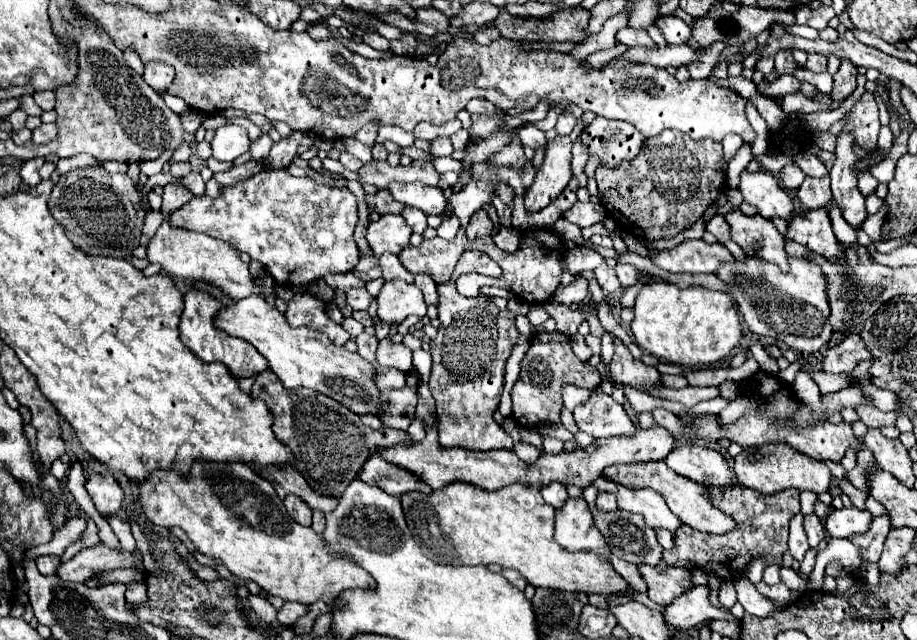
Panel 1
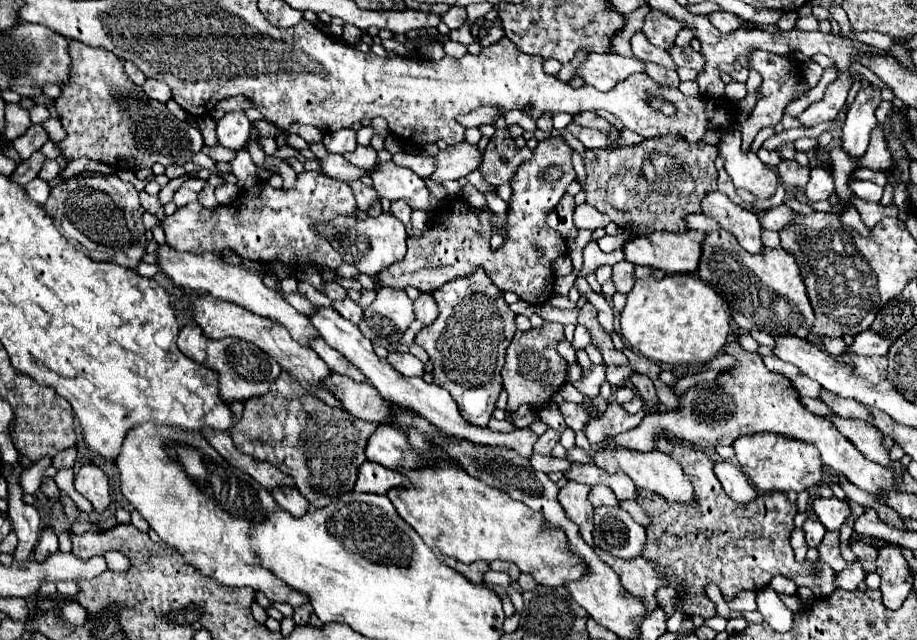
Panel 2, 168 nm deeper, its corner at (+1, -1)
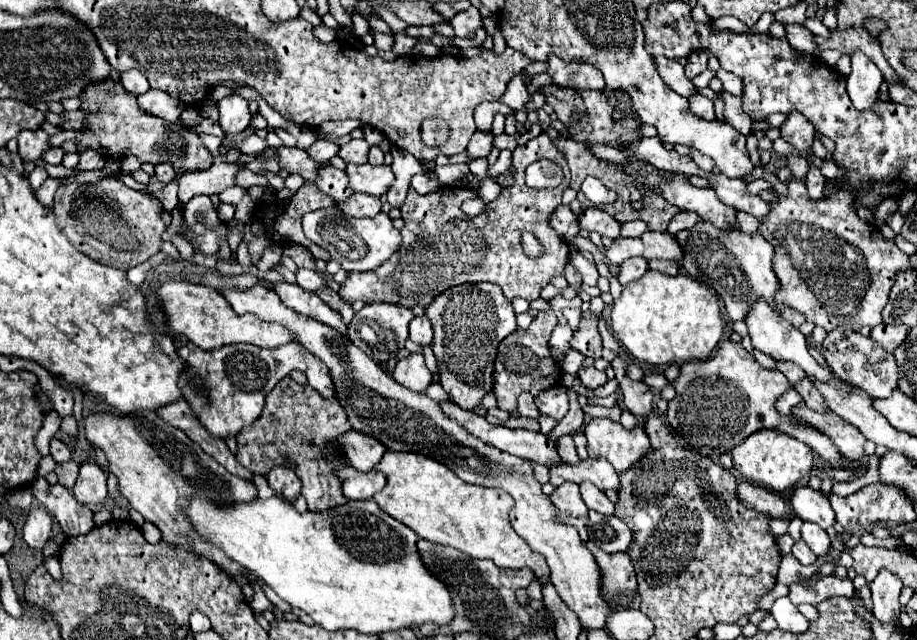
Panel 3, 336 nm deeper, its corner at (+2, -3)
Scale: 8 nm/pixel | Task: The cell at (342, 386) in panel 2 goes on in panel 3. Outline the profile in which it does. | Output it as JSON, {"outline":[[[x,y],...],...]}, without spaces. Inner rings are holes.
{"outline":[[[186,343],[184,347],[178,349],[178,355],[188,361],[188,365],[196,375],[202,375],[204,395],[198,395],[194,389],[186,385],[190,379],[190,371],[180,379],[182,389],[190,407],[202,421],[202,425],[214,437],[220,437],[220,439],[224,439],[226,435],[236,435],[244,425],[254,423],[254,419],[258,419],[258,415],[262,413],[266,395],[292,369],[300,369],[308,377],[308,383],[322,397],[334,399],[334,381],[330,379],[330,371],[326,369],[326,365],[314,355],[310,355],[306,349],[302,351],[302,345],[298,347],[296,343],[282,345],[276,349],[260,349],[256,345],[222,345],[210,351],[204,351],[194,343]]]}

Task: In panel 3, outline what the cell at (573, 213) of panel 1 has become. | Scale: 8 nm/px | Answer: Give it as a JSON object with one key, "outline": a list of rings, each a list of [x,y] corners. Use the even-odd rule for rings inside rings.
{"outline":[[[596,207],[582,209],[578,215],[578,225],[586,231],[596,231],[612,239],[616,239],[620,233],[620,223],[614,217],[610,217],[606,211],[600,211]]]}

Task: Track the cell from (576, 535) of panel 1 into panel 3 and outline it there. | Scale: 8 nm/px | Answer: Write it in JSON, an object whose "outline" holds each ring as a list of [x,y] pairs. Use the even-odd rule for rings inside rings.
{"outline":[[[564,483],[556,487],[556,491],[550,495],[552,503],[558,509],[558,521],[574,525],[580,533],[580,539],[588,541],[588,507],[582,503],[580,489],[576,483]]]}

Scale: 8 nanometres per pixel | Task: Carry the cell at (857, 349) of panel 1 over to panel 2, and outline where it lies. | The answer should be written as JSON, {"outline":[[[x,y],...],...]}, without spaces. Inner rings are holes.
{"outline":[[[867,329],[867,331],[855,335],[855,343],[849,349],[855,349],[855,353],[859,353],[859,355],[871,357],[871,355],[887,355],[889,347],[891,347],[889,339]]]}

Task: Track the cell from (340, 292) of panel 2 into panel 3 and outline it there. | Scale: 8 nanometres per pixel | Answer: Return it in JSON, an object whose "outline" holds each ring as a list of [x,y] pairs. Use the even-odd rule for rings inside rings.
{"outline":[[[298,269],[296,279],[298,279],[298,285],[300,285],[304,291],[318,291],[318,289],[328,287],[326,281],[324,281],[316,271],[310,271],[310,269]]]}

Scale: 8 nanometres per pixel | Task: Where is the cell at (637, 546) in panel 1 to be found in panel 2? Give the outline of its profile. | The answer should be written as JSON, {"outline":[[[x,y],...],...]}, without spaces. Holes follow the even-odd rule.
{"outline":[[[595,507],[595,545],[603,551],[631,559],[641,557],[645,545],[645,527],[635,523],[627,511],[615,507]]]}

